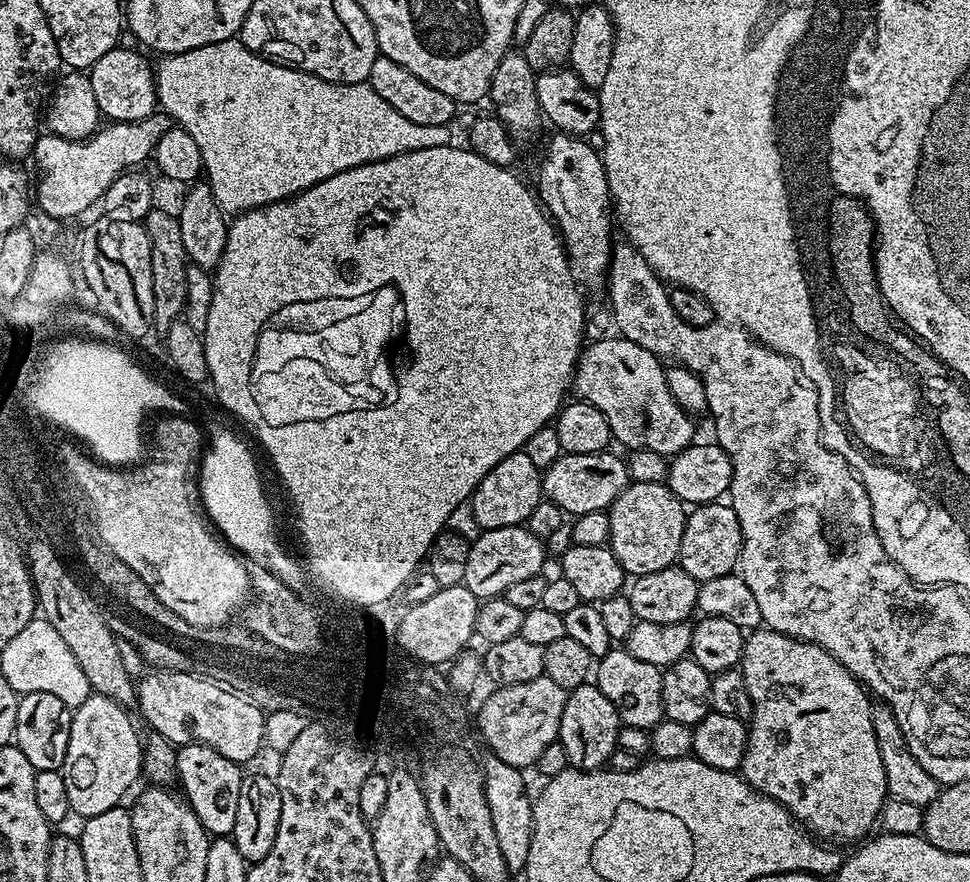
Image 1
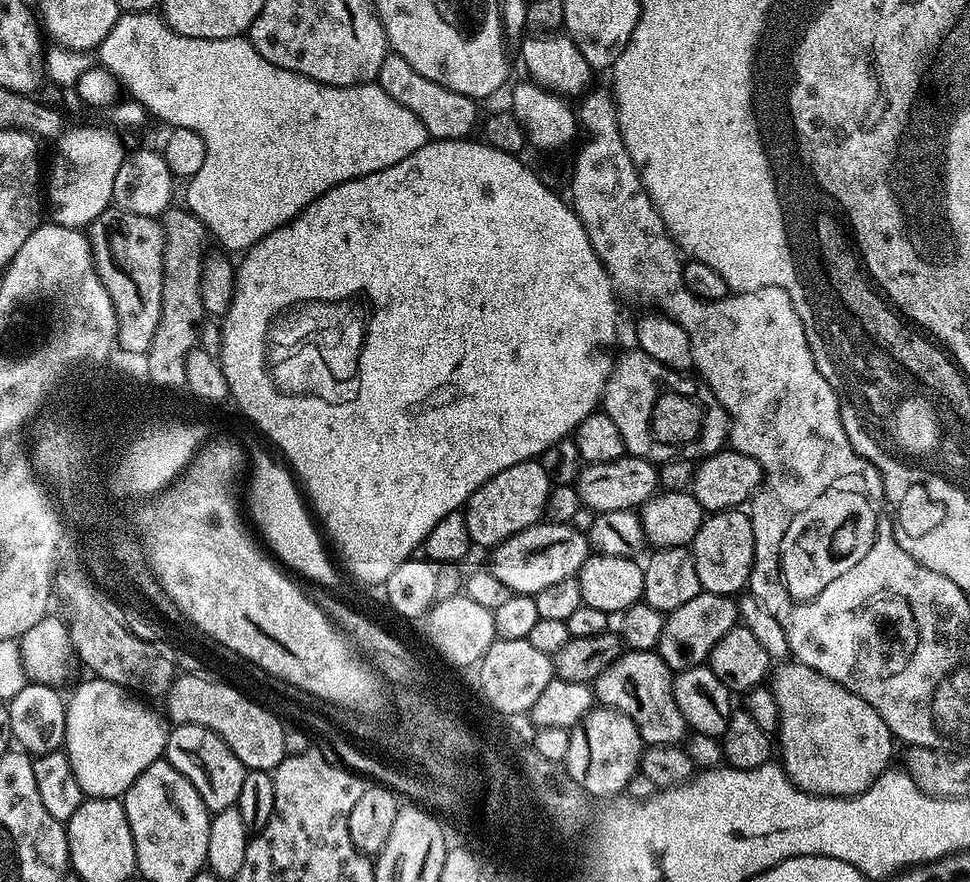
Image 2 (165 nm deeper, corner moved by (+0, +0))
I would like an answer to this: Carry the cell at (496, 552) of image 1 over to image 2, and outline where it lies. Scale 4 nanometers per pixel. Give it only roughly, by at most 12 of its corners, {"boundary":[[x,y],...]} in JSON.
{"boundary":[[541,522],[491,549],[491,574],[512,594],[576,576],[585,533]]}

